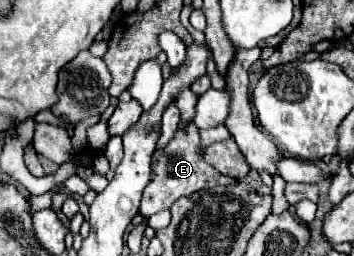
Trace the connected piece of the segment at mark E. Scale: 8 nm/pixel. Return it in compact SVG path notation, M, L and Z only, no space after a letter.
M188 122L186 126L180 126L176 130L174 138L164 148L156 148L156 152L152 154L152 180L142 194L140 214L152 216L158 210L170 208L182 196L188 196L188 194L202 190L202 188L228 186L230 182L232 182L232 178L216 172L216 168L212 168L204 160L204 154L200 150L200 134L198 134L194 122Z

